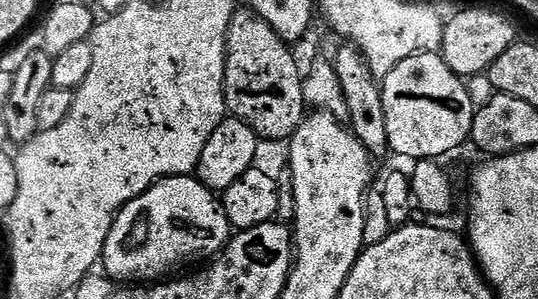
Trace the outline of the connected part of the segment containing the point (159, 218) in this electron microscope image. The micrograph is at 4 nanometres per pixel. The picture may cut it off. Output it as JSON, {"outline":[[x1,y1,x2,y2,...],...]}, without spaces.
{"outline":[[192,175,163,177,145,193,138,195,138,199,134,199,125,209,120,210,114,219,110,235,104,244,102,269,116,283,156,283,167,278,171,274,168,272,178,268,183,261,196,261,199,257,211,259,223,253,224,246,233,233,223,200,213,190,207,189]]}

